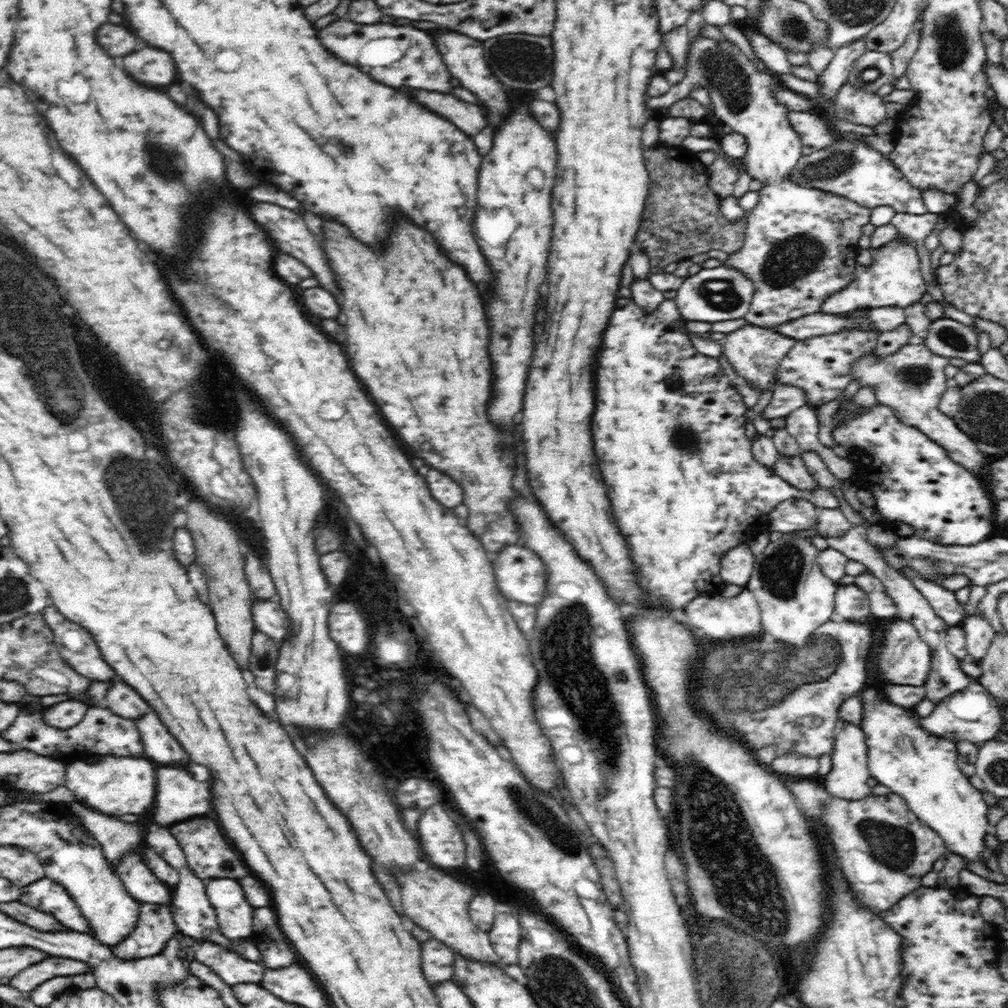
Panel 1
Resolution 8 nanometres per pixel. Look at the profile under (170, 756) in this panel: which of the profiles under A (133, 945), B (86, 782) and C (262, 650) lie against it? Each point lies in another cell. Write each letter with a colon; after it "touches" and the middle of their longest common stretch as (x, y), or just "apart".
A: apart
B: touches (150, 760)
C: apart

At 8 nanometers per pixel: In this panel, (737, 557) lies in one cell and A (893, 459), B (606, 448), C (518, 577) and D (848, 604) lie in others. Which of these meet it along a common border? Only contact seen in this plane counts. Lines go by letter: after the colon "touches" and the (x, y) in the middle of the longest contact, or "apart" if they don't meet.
A: apart
B: touches (721, 559)
C: apart
D: apart

